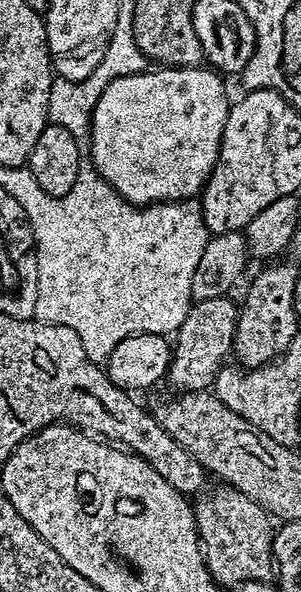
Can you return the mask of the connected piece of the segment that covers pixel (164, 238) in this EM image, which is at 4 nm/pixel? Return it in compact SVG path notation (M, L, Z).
M79 188L69 190L63 195L66 199L61 202L61 206L24 206L23 212L29 210L27 220L33 229L33 241L35 250L38 250L41 258L41 270L36 273L35 279L38 286L38 299L35 301L33 318L41 322L49 322L51 325L62 325L66 328L74 329L82 340L83 349L93 362L104 363L115 352L115 348L123 340L127 340L136 334L163 334L166 336L176 333L189 310L193 305L193 286L198 281L197 270L200 260L203 258L203 248L207 248L209 239L209 227L202 213L192 214L187 210L186 203L172 203L170 206L158 207L157 215L151 216L149 212L140 212L132 205L123 201L120 195L110 194L111 196L83 196Z

